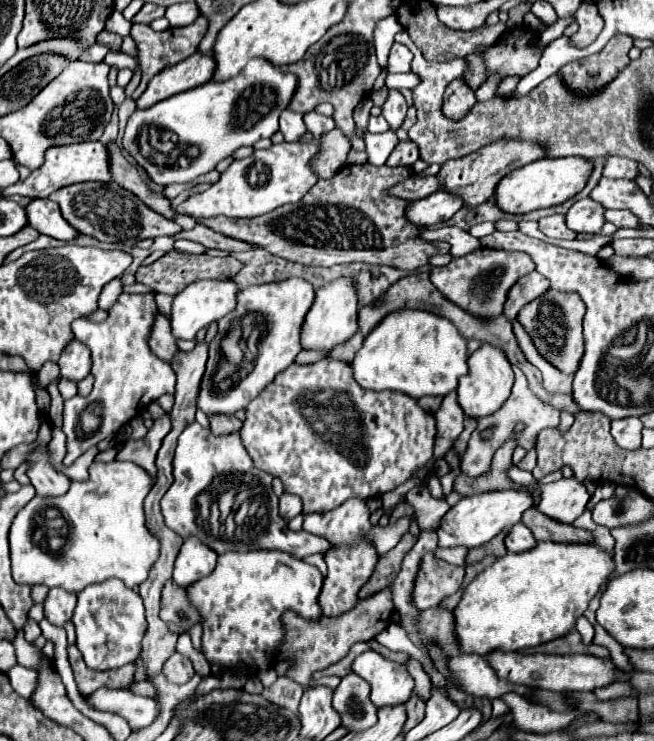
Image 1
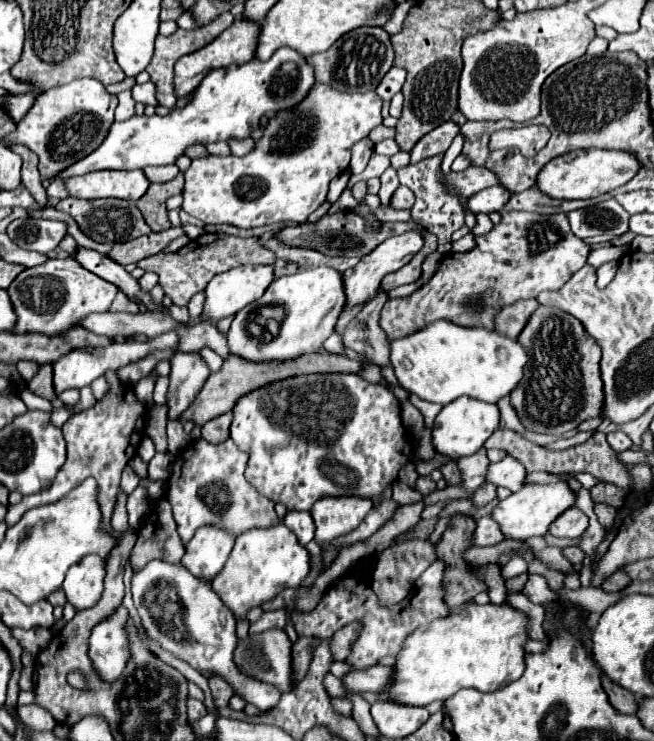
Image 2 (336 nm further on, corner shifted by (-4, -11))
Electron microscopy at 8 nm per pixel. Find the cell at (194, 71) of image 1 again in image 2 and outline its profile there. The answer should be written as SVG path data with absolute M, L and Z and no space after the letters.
M236 19L220 37L216 37L212 43L208 43L206 47L202 47L196 53L184 55L178 63L176 63L176 73L174 73L174 83L176 83L176 95L184 97L186 93L192 93L194 87L198 87L198 83L212 71L218 67L228 67L232 63L246 63L252 61L256 55L256 47L258 47L258 35L260 35L260 25L250 21L250 19Z

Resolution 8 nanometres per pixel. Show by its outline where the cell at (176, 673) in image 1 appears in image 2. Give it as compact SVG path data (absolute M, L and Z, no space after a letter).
M188 699L188 721L190 723L194 723L194 721L198 721L202 715L206 715L208 711L206 711L206 707L204 707L204 703L202 701L198 701L198 699Z

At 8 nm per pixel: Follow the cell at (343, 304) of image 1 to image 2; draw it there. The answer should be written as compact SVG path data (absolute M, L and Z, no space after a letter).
M420 229L390 237L386 241L382 241L374 251L370 251L370 255L364 255L360 259L360 263L348 271L344 271L344 287L346 287L346 305L358 305L358 303L368 303L376 291L380 289L380 281L384 275L388 275L390 271L398 271L400 267L404 267L424 245L424 235Z

